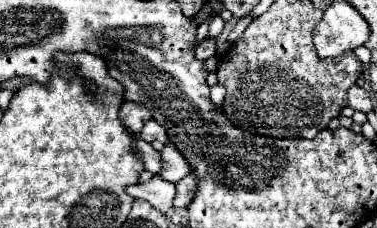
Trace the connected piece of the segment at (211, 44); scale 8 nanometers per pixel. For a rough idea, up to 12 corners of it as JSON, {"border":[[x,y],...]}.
{"border":[[206,39],[196,47],[194,55],[200,61],[216,55],[216,41]]}

